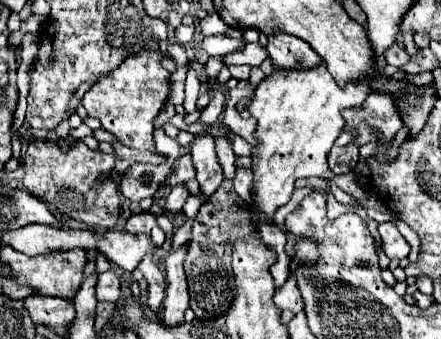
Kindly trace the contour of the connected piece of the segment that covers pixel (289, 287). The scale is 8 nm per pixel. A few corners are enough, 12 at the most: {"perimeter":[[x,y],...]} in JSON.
{"perimeter":[[292,273],[276,291],[274,303],[294,313],[304,309]]}

